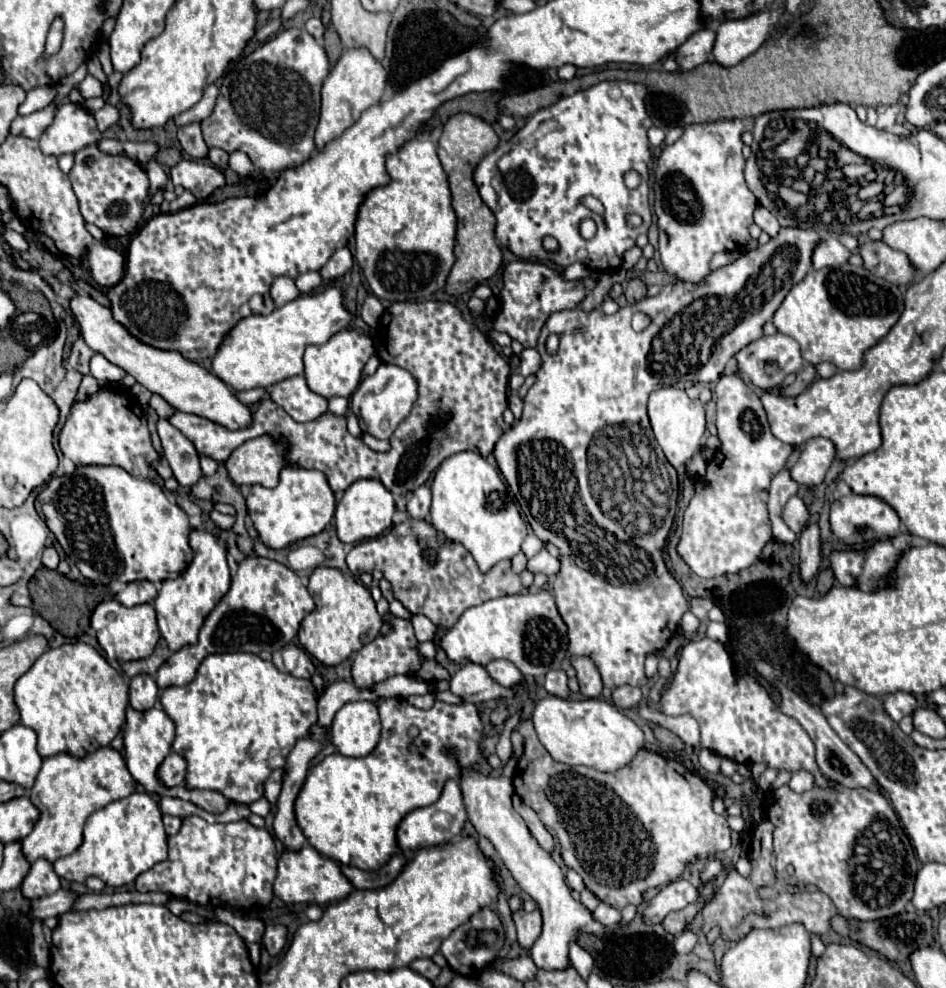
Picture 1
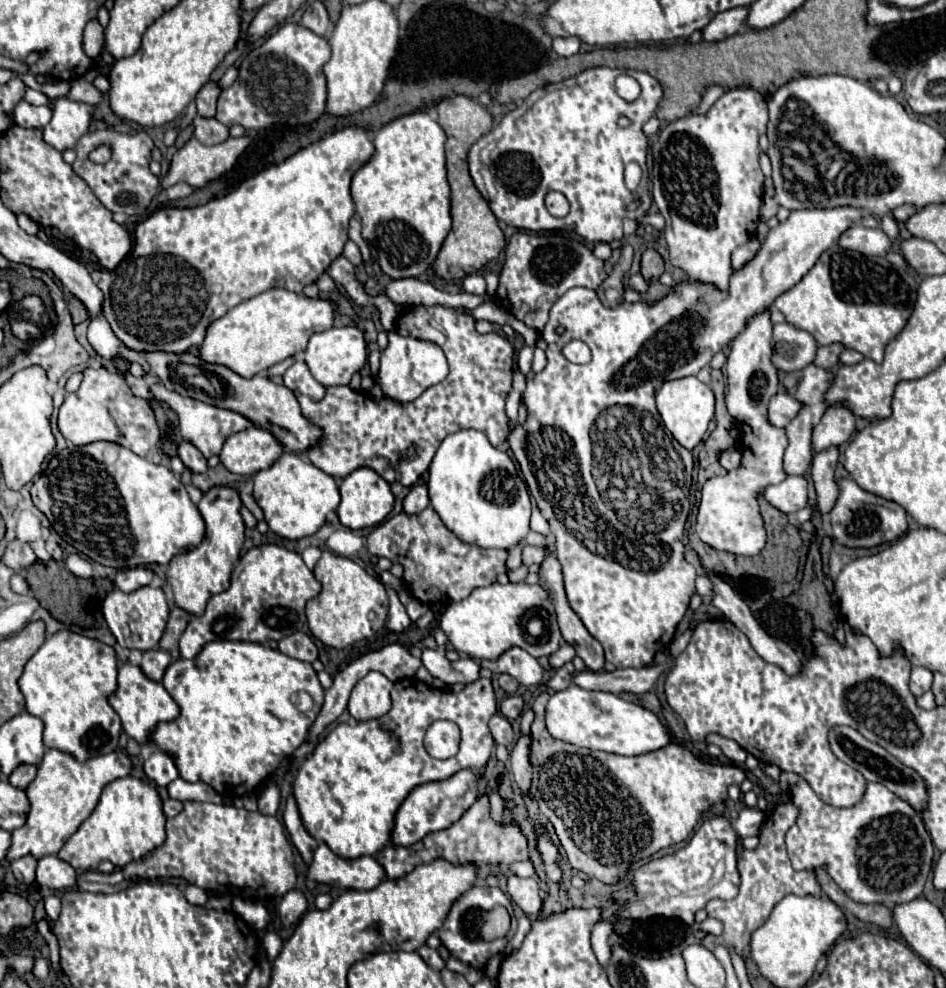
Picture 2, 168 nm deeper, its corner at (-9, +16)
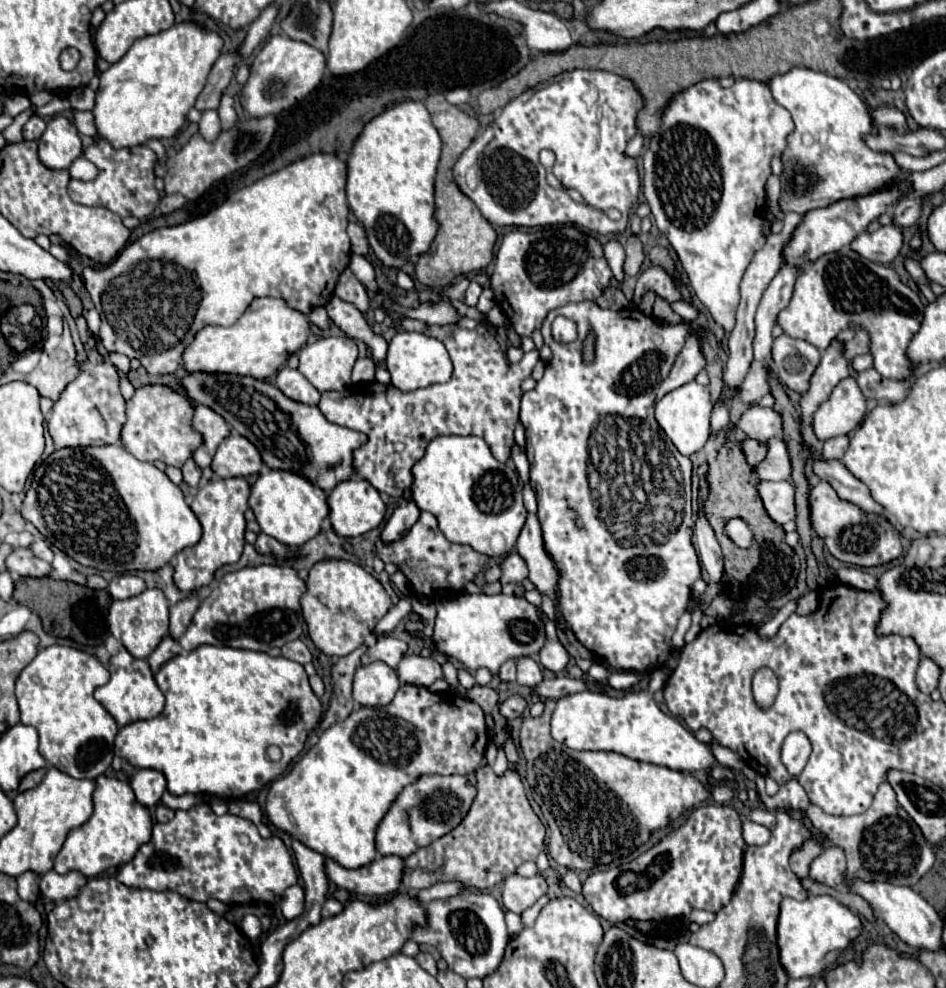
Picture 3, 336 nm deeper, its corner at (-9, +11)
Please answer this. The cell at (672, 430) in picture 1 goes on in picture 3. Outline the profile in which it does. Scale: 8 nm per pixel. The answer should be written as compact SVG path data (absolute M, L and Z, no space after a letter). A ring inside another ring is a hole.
M690 381L670 391L656 403L656 421L682 455L692 455L700 451L710 437L710 411L712 411L712 401L708 387Z

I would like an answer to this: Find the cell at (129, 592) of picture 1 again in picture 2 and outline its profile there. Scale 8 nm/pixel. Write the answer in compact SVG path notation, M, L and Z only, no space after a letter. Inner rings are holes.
M130 568L130 570L118 572L116 578L114 578L114 584L122 592L134 592L134 590L138 590L142 586L148 586L154 576L156 574L150 568Z

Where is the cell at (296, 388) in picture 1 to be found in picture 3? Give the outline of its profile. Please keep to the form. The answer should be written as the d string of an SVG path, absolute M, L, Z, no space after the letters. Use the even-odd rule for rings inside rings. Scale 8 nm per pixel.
M290 367L280 369L276 375L276 387L286 397L290 397L292 401L298 401L298 403L318 405L318 401L320 401L320 391L314 389L310 385L310 381L306 381L306 377L298 369L290 369Z

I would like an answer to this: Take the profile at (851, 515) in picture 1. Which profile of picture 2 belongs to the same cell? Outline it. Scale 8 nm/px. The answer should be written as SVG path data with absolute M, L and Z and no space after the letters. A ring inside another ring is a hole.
M852 478L840 480L838 486L840 486L840 496L830 512L830 524L840 544L848 548L872 548L882 542L892 542L908 530L906 510L900 504L862 490Z

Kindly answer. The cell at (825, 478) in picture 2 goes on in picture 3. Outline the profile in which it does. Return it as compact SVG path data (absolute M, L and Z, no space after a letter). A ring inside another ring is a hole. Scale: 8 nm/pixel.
M836 435L836 437L830 437L824 441L824 449L822 449L822 455L826 459L840 459L842 453L848 449L848 435Z

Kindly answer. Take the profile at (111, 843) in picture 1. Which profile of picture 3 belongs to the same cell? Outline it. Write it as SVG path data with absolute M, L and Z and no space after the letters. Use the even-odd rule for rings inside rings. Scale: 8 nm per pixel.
M106 775L98 777L92 801L94 801L92 817L84 825L68 833L62 849L54 859L54 871L60 875L68 871L80 871L86 877L98 877L112 867L126 865L126 861L134 857L140 845L150 841L152 817L148 809L136 801L134 791L126 781Z

